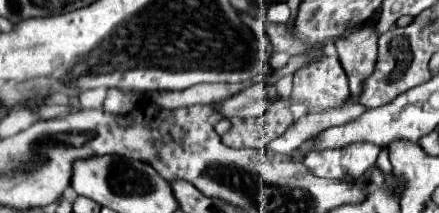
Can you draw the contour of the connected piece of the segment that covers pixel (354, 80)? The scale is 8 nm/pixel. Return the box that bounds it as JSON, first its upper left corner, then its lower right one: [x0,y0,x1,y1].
[336,16,378,102]

